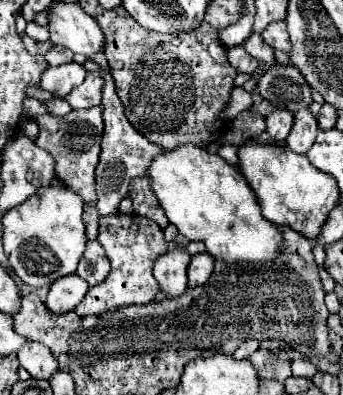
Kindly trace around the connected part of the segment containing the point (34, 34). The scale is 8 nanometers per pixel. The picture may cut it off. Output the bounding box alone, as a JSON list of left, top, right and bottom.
[27,23,49,41]

